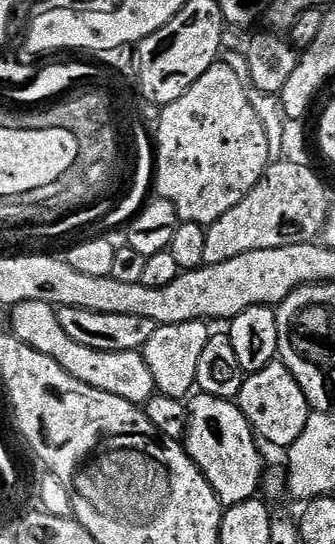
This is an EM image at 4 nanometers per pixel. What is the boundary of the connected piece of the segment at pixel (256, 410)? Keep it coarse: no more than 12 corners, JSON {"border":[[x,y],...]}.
{"border":[[285,363],[251,372],[238,406],[265,444],[288,449],[310,408]]}

